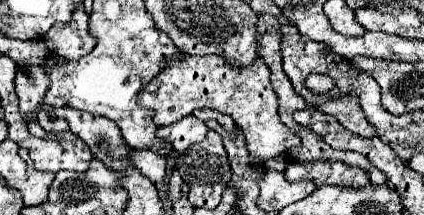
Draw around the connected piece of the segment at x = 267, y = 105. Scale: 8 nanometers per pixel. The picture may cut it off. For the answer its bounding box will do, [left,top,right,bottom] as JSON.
[140,54,300,162]

